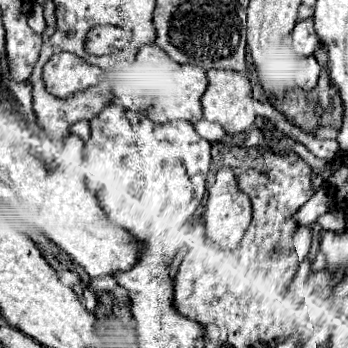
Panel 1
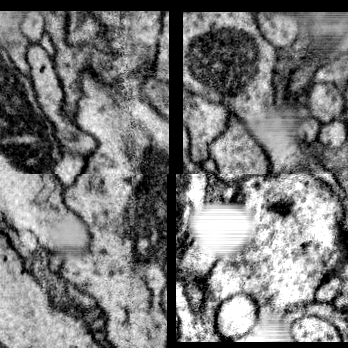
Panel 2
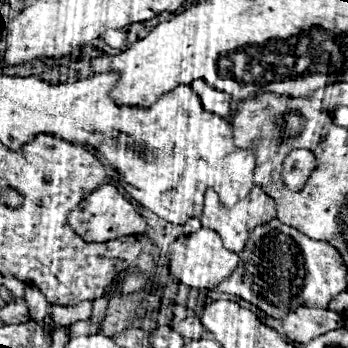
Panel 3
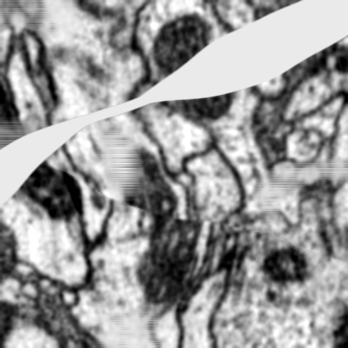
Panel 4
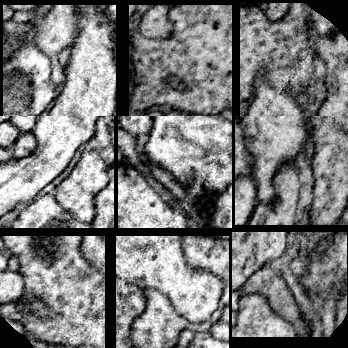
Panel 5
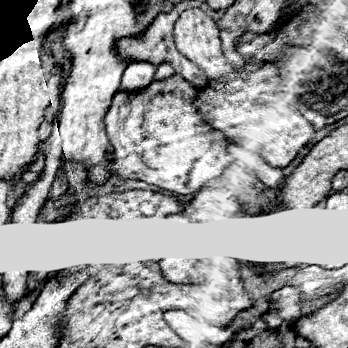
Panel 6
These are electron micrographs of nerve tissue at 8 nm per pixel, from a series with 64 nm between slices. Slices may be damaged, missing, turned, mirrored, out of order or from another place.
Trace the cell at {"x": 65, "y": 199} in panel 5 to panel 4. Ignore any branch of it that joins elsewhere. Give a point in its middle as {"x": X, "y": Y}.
{"x": 219, "y": 192}

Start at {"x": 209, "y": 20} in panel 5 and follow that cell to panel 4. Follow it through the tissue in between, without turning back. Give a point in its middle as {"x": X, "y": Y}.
{"x": 293, "y": 294}

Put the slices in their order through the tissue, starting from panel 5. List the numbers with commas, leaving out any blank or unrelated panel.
5, 6, 1, 3, 2, 4

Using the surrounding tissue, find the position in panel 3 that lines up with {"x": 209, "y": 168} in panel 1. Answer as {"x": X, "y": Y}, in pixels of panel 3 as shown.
{"x": 156, "y": 215}

